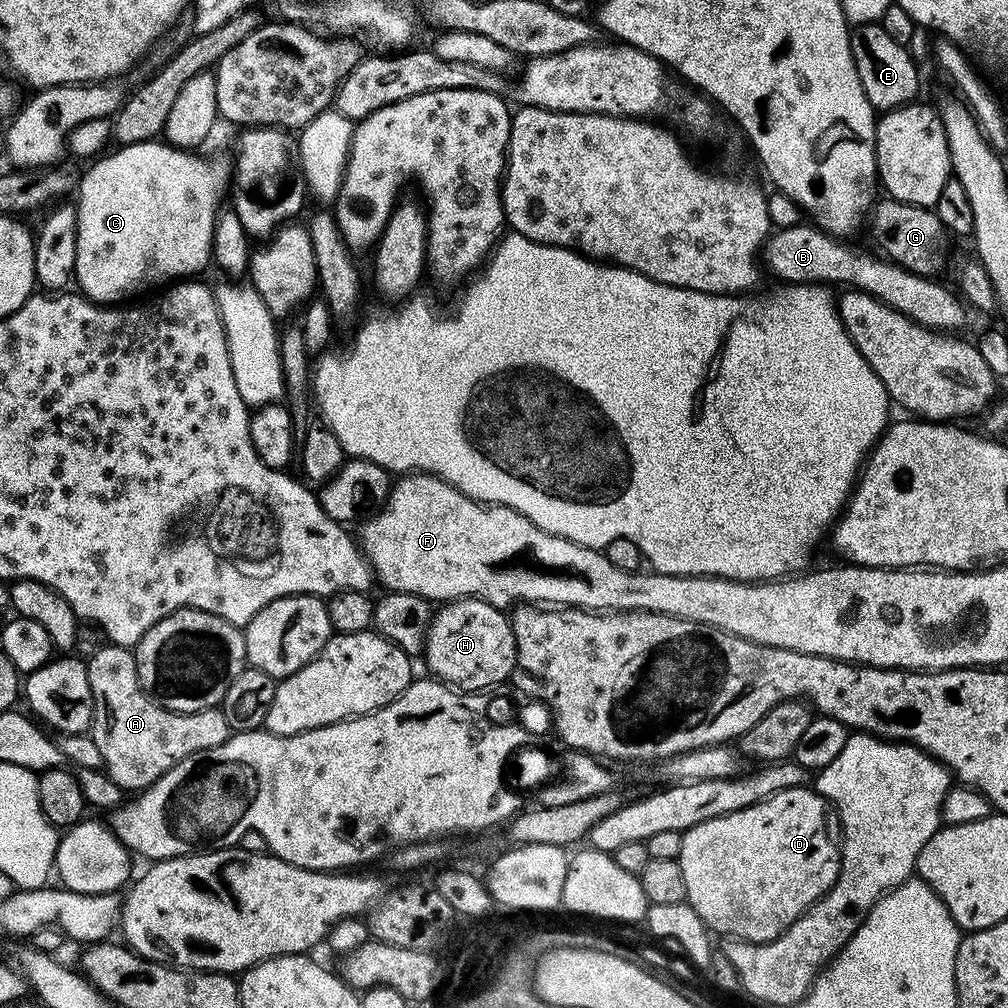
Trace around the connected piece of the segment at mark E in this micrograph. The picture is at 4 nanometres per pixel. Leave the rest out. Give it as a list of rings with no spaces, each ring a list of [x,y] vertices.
[[[877,22],[874,24],[857,24],[851,29],[852,53],[854,54],[854,66],[858,70],[858,78],[862,82],[862,90],[866,90],[866,98],[871,102],[873,109],[891,110],[902,108],[905,104],[913,103],[917,99],[916,91],[920,88],[920,72],[912,61],[909,49],[905,45],[893,42],[886,30]]]

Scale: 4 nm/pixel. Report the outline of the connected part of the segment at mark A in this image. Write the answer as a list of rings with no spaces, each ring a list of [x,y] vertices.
[[[110,643],[103,647],[86,660],[93,698],[90,735],[98,746],[103,771],[120,788],[149,788],[182,758],[222,746],[228,740],[230,729],[219,707],[204,706],[199,710],[162,707],[140,684],[135,651]]]

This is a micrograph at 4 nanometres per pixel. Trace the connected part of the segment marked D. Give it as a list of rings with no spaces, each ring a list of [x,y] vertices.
[[[808,786],[787,788],[754,806],[750,806],[746,810],[738,810],[734,814],[726,814],[722,818],[714,818],[710,822],[702,822],[698,826],[694,826],[689,832],[683,833],[683,837],[679,862],[682,866],[682,874],[686,877],[687,903],[691,904],[692,909],[700,915],[707,928],[713,933],[721,932],[724,938],[747,940],[754,944],[764,944],[768,940],[777,940],[811,904],[821,900],[831,890],[840,873],[840,846],[842,840],[838,835],[833,813],[830,811],[828,801],[819,792]]]

